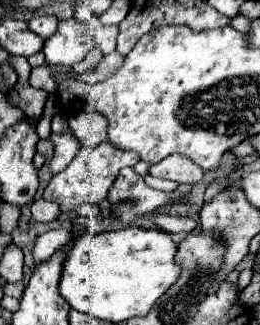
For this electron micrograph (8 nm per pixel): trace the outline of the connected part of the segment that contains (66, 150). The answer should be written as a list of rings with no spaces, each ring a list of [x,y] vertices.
[[[54,133],[50,139],[52,139],[54,147],[56,147],[54,157],[50,161],[50,169],[52,169],[52,173],[58,173],[72,161],[72,157],[76,155],[78,148],[80,148],[80,144],[70,133],[62,133],[62,135]]]

